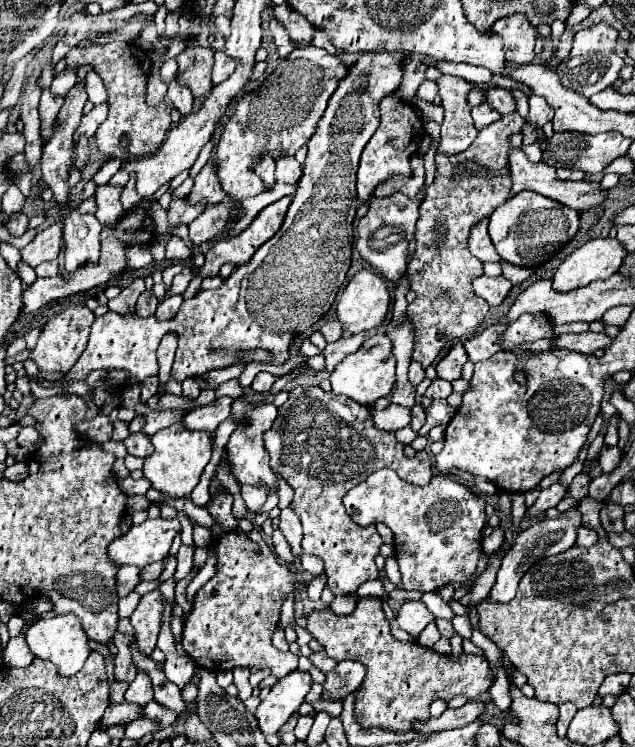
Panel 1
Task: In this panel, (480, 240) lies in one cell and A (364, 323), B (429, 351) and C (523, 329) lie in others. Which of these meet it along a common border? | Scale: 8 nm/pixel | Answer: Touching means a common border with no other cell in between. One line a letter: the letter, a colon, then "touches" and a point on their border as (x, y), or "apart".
A: apart
B: touches (468, 237)
C: apart

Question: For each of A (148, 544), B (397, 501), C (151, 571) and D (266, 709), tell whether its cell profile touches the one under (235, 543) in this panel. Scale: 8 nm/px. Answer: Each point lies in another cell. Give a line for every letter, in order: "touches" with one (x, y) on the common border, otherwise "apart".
A: apart
B: apart
C: apart
D: touches (289, 673)

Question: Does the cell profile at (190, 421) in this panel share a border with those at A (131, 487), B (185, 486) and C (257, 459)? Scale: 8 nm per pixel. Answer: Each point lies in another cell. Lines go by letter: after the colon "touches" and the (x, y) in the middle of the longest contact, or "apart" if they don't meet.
A: apart
B: touches (194, 430)
C: touches (230, 407)

